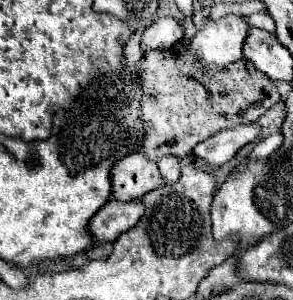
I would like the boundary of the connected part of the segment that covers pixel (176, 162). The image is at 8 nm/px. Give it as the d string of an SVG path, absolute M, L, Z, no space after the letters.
M165 155L157 161L163 177L169 181L169 183L175 183L181 175L181 157L175 157L175 155Z

